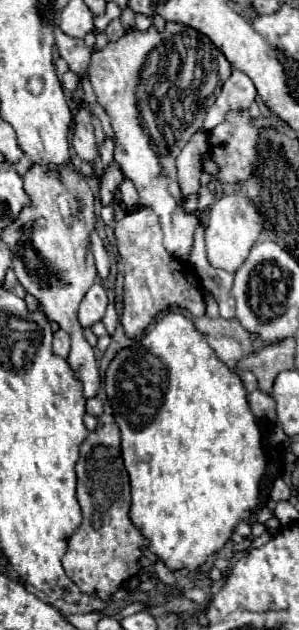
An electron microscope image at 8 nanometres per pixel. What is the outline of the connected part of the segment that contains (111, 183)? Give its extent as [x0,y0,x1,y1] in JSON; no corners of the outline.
[99,163,123,205]

